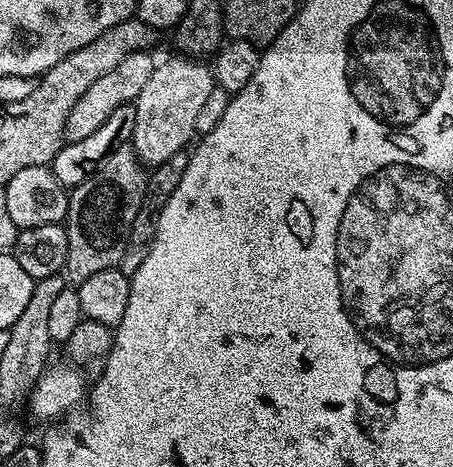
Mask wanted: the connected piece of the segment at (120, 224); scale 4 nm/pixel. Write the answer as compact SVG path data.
M126 142L106 154L91 175L69 192L69 209L63 223L67 234L64 271L70 285L82 284L91 274L120 265L127 250L131 222L135 222L135 214L139 214L143 202L146 183L146 165L133 153L132 143Z

